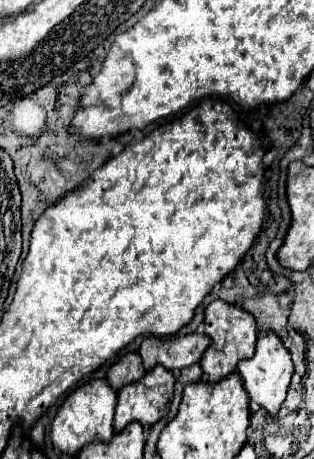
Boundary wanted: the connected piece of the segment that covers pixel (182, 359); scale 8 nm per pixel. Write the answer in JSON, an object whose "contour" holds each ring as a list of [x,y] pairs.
{"contour":[[[190,333],[184,337],[146,337],[140,345],[140,357],[146,371],[162,365],[170,371],[180,371],[200,361],[202,353],[210,347],[206,335]]]}

